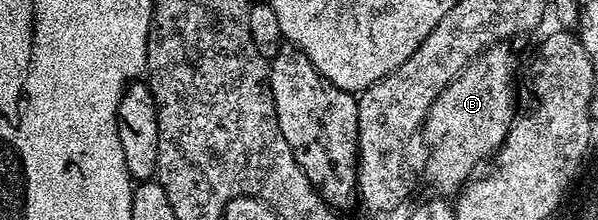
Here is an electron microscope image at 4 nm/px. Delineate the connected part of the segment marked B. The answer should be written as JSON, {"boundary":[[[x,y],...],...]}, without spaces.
{"boundary":[[[492,45],[474,61],[467,64],[461,74],[456,75],[448,87],[433,101],[427,110],[422,130],[431,138],[431,156],[427,159],[427,179],[436,187],[436,192],[451,197],[472,178],[475,166],[483,158],[497,152],[517,118],[515,111],[515,91],[511,88],[511,51],[507,45]]]}

